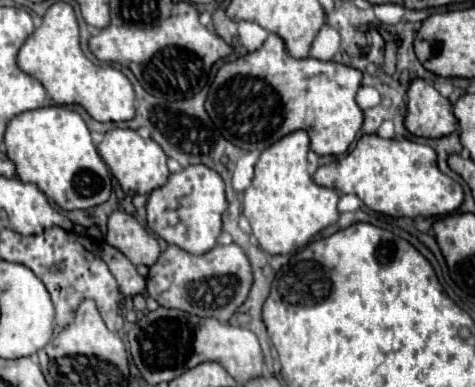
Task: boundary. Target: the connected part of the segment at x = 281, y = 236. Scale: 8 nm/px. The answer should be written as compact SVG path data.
M291 132L261 152L255 164L251 186L243 194L243 214L259 246L269 254L291 254L310 243L319 230L337 222L339 194L333 188L319 186L307 174L307 132Z

